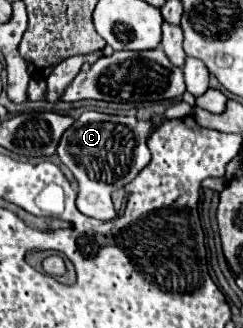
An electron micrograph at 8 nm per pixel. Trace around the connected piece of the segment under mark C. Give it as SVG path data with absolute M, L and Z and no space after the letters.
M87 110L69 130L63 132L57 154L79 184L77 208L81 214L103 222L117 218L111 192L129 184L151 162L147 138L153 130L155 124L151 120L141 122L135 116L111 116L97 110Z

